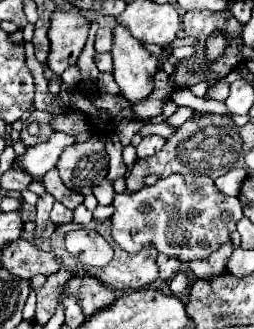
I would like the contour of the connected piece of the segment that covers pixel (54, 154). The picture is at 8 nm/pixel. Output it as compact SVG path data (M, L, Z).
M54 133L50 135L48 141L38 143L34 147L28 147L26 155L18 161L18 169L30 173L32 177L42 177L44 173L48 173L50 169L54 169L60 153L64 151L64 147L76 143L76 139L72 135L66 133Z

